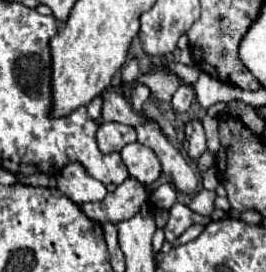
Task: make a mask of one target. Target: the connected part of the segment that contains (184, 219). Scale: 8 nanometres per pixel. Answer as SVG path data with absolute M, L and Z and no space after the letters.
M172 205L170 209L170 233L166 233L166 241L176 241L190 225L208 225L210 217L204 217L200 213L194 213L190 207L186 205Z

